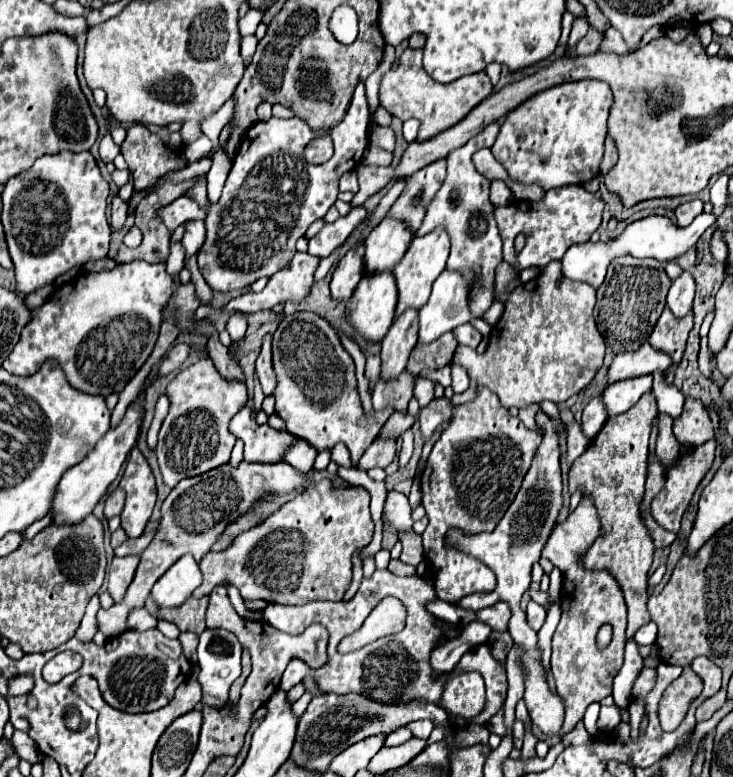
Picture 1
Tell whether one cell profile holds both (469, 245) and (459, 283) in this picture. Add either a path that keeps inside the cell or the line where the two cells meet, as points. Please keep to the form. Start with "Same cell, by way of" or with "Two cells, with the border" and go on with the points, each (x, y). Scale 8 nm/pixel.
Two cells, with the border (445, 270), (458, 270), (469, 276), (473, 266), (481, 268), (481, 280), (473, 288), (470, 309), (474, 317), (482, 318)

